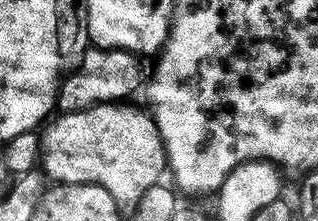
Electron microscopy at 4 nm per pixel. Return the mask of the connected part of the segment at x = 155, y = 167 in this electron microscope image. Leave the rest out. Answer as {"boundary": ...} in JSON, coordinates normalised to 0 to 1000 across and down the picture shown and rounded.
{"boundary":[[[362,462],[352,471],[296,471],[289,484],[274,489],[267,498],[248,498],[239,507],[195,507],[186,520],[186,543],[173,552],[173,561],[148,557],[142,566],[145,579],[145,633],[138,615],[138,647],[129,656],[126,670],[126,724],[129,738],[145,738],[151,756],[160,760],[164,774],[182,778],[198,760],[201,774],[220,792],[214,805],[220,833],[311,833],[314,842],[327,842],[365,891],[374,914],[387,928],[396,923],[421,923],[450,900],[459,873],[472,864],[475,851],[484,846],[487,833],[500,828],[503,801],[497,796],[509,778],[516,778],[516,747],[525,738],[528,710],[522,697],[522,674],[516,665],[516,629],[513,606],[503,593],[497,561],[487,557],[481,520],[469,502],[459,507],[418,507],[409,489],[384,489],[396,484],[387,480],[381,466]]]}

